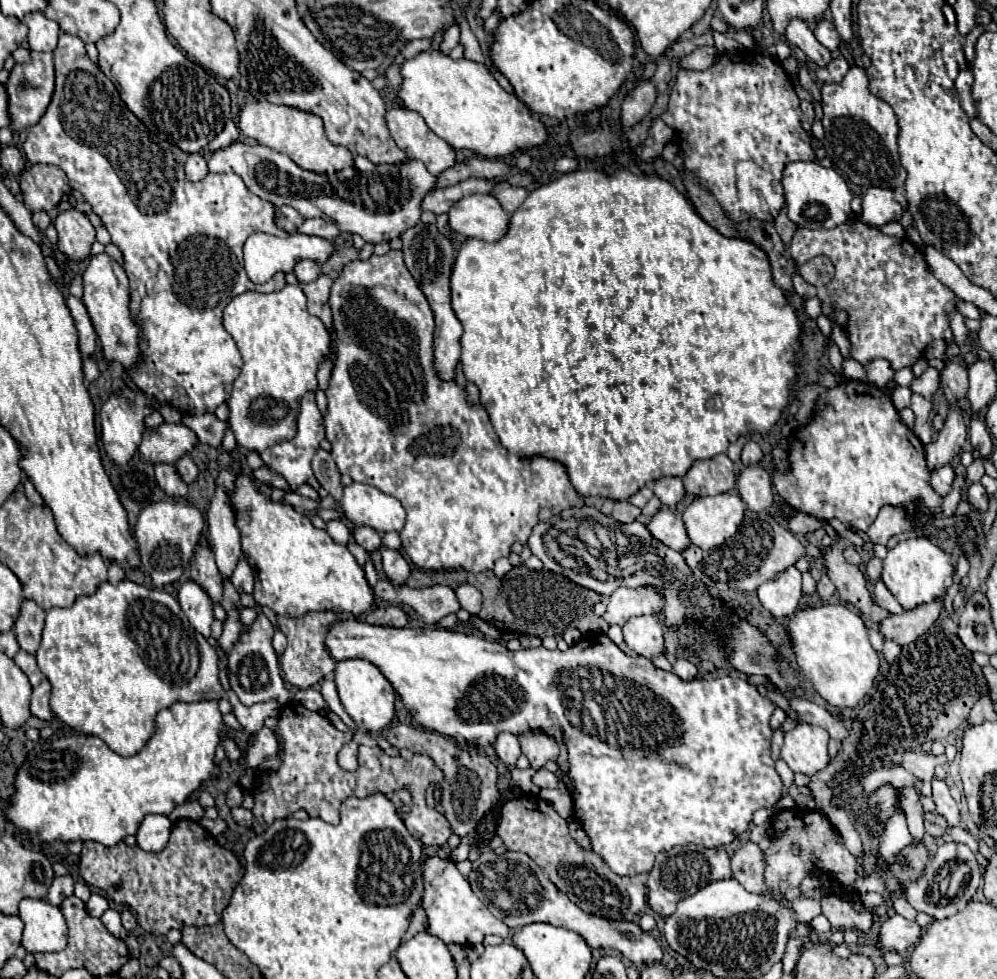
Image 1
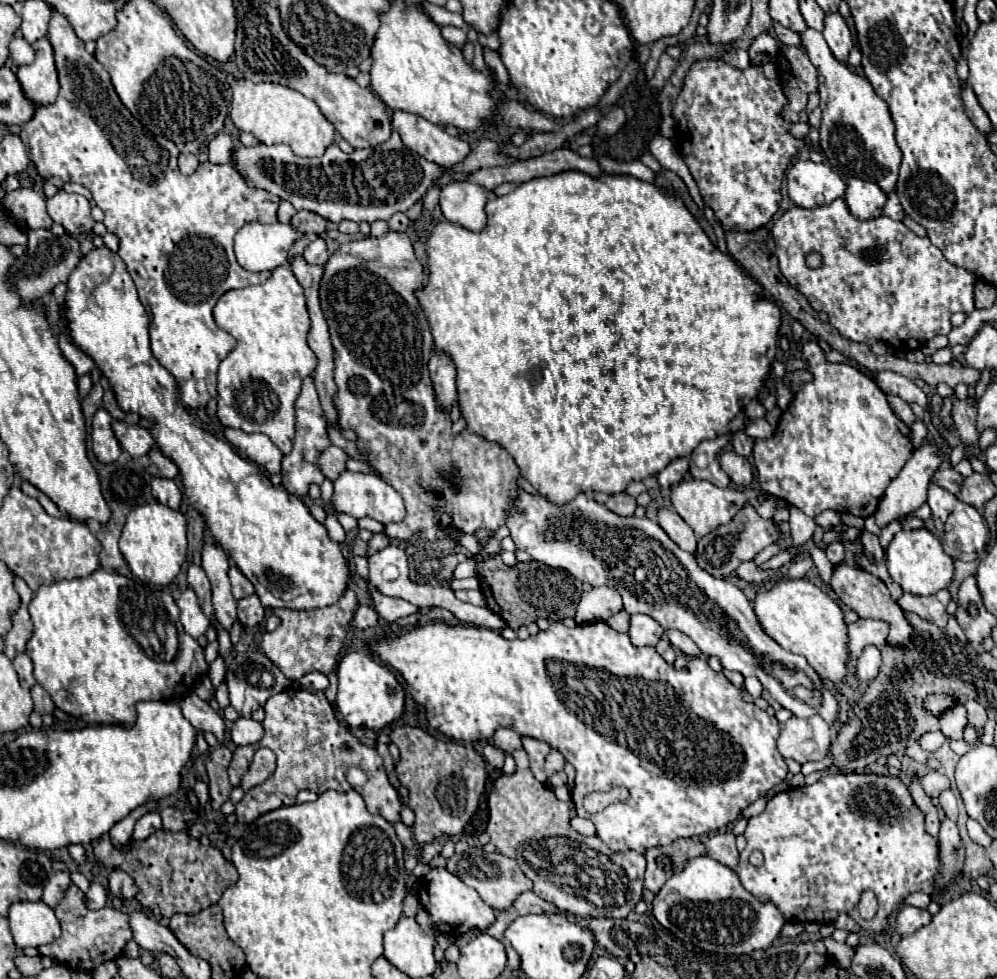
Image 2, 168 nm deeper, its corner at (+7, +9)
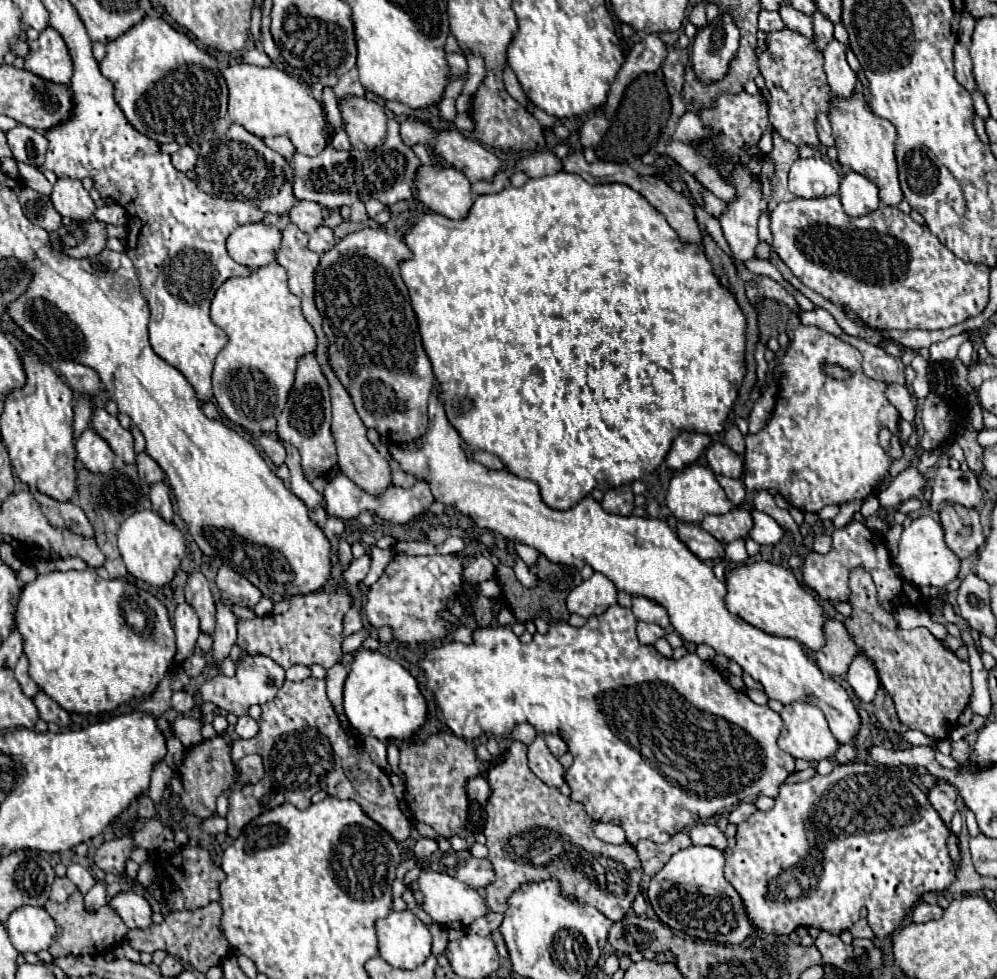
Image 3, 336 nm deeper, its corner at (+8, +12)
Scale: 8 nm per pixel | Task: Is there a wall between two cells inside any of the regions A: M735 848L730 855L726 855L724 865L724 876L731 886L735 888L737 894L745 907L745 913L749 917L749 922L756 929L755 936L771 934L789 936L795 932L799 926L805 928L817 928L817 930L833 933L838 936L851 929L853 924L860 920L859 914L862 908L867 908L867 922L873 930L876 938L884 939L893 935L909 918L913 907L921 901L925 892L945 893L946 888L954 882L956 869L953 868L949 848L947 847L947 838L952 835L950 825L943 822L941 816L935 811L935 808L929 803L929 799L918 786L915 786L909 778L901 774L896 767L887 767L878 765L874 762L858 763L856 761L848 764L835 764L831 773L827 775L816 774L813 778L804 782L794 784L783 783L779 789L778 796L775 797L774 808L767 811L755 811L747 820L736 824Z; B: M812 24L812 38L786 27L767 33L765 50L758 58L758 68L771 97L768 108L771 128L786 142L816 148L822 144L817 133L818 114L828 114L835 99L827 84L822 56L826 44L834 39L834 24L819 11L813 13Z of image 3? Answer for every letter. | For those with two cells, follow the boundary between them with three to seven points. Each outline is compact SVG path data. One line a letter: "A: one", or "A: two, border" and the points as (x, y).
A: one
B: one

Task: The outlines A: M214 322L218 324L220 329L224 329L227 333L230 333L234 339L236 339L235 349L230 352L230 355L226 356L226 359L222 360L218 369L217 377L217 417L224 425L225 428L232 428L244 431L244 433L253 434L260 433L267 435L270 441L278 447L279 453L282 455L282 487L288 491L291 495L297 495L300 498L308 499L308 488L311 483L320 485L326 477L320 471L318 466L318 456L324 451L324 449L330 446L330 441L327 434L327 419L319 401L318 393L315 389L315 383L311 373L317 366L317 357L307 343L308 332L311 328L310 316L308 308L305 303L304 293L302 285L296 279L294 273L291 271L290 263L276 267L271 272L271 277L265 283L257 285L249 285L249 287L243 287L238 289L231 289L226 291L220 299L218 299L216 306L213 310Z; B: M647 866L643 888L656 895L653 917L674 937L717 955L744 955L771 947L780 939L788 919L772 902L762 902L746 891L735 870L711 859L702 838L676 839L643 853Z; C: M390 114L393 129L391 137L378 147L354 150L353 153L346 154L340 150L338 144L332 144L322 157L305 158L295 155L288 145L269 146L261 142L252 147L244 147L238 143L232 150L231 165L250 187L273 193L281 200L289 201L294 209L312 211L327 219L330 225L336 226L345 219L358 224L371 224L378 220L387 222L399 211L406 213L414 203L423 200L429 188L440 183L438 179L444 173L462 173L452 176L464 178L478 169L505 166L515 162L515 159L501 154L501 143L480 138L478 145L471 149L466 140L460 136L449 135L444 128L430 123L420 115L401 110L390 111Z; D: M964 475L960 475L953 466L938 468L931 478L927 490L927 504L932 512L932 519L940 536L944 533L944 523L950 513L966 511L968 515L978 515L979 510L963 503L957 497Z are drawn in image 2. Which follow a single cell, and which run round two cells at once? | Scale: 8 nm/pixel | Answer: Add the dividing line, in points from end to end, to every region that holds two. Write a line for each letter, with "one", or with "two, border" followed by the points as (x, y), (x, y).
A: two, border (310, 376), (302, 381), (295, 398), (292, 445), (289, 451), (282, 455)
B: two, border (706, 854), (692, 858), (659, 889), (657, 894)
C: two, border (392, 130), (399, 135), (405, 146), (442, 166), (460, 162), (472, 149)
D: two, border (931, 482), (935, 482), (956, 496)

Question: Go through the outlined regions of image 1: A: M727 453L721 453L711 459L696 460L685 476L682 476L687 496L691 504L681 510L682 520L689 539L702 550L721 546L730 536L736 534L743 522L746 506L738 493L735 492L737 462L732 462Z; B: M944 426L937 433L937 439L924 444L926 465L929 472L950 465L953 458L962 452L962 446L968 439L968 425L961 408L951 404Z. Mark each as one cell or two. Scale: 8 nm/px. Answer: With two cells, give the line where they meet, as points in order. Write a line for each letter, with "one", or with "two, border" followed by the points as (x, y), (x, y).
A: two, border (734, 492), (729, 490), (691, 498)
B: one

